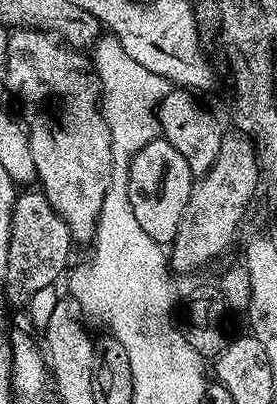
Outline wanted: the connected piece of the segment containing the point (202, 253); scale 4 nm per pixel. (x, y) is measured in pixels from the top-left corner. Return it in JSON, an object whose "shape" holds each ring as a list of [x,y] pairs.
{"shape":[[[245,135],[226,136],[221,150],[204,177],[194,184],[179,231],[171,242],[168,254],[172,272],[193,273],[217,257],[233,241],[237,233],[237,224],[245,217],[245,208],[253,197],[259,182],[259,158],[253,151],[253,142]]]}

